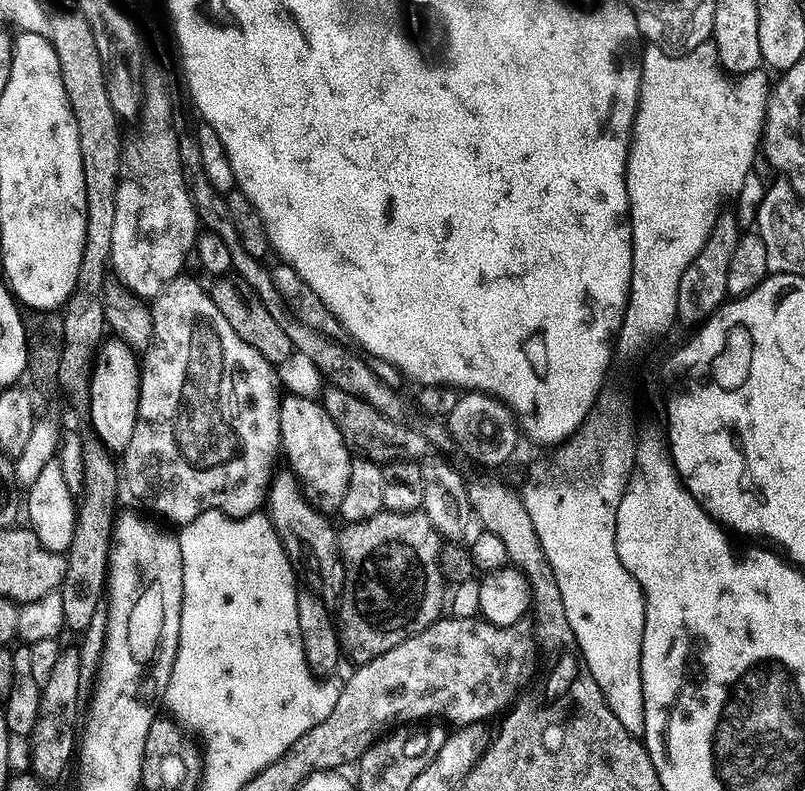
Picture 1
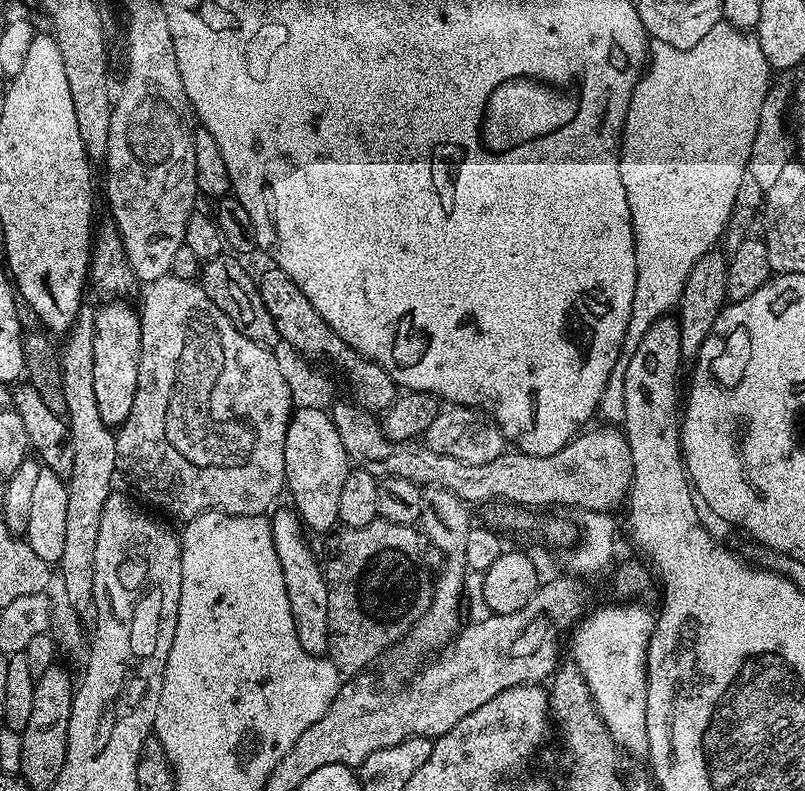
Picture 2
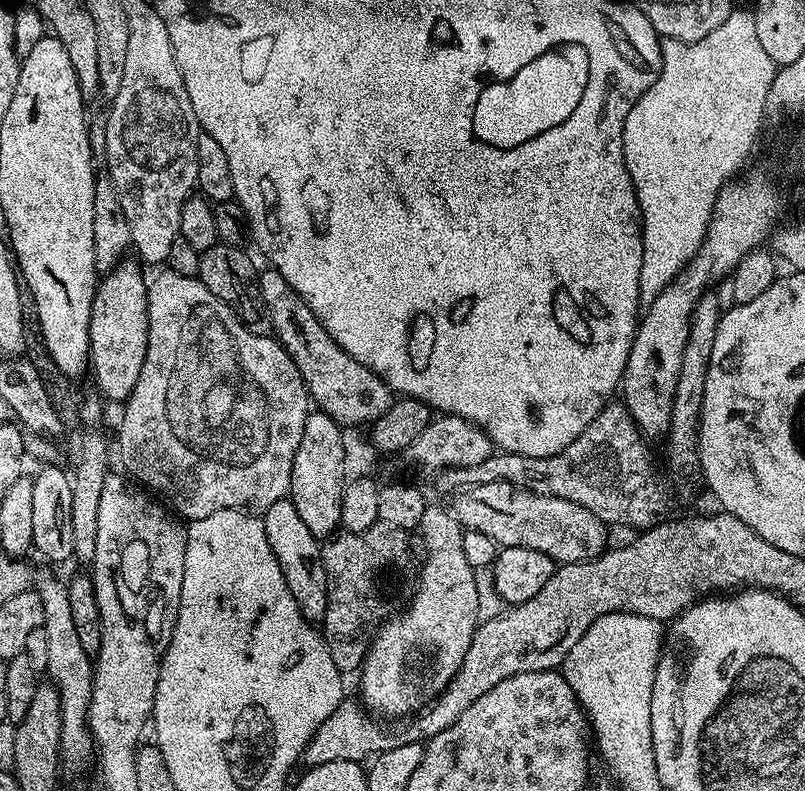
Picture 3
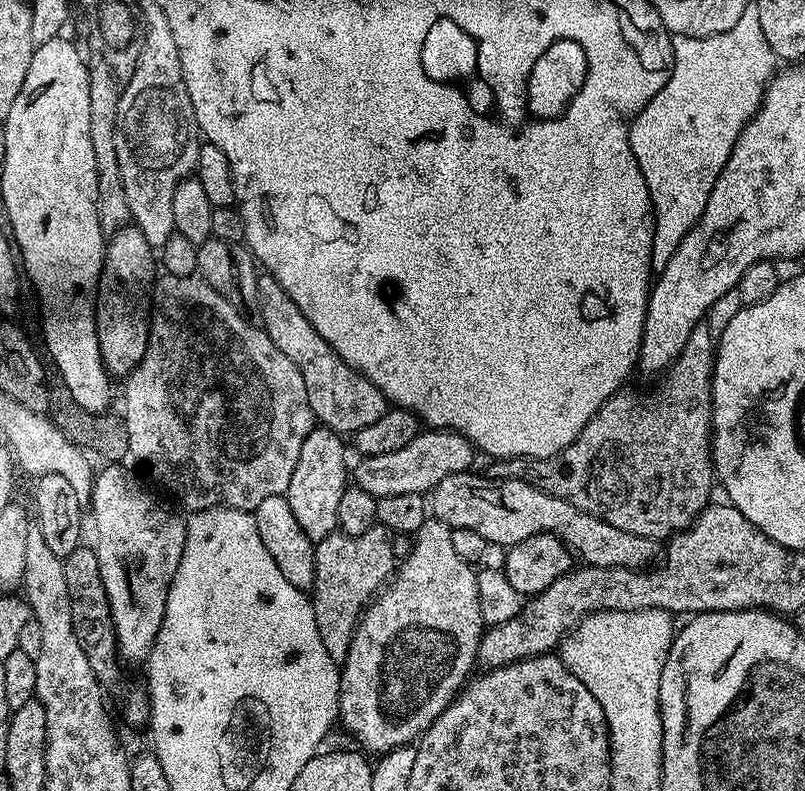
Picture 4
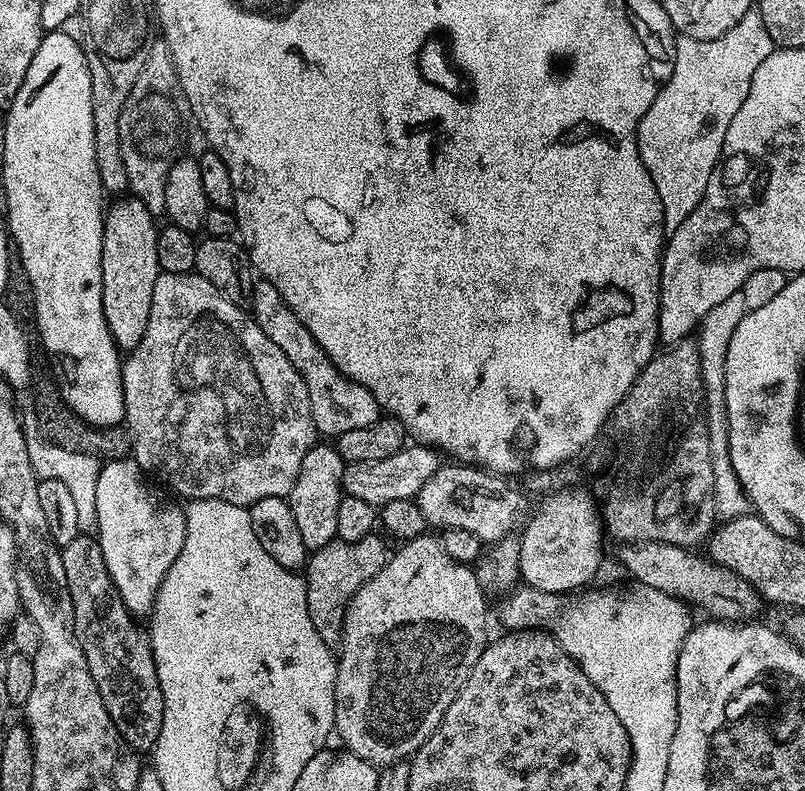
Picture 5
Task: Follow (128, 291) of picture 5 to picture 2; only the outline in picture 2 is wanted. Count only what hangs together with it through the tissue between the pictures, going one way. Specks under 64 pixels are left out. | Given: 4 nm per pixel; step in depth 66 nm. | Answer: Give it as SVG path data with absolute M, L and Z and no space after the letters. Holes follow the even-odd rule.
M120 298L101 305L96 308L94 324L94 398L98 401L102 422L116 430L130 418L130 406L134 406L134 394L138 390L138 366L142 350L140 313Z

